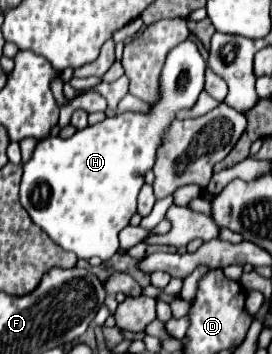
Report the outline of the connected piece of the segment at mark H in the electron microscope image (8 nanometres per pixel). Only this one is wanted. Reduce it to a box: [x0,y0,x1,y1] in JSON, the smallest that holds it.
[19,39,205,261]

